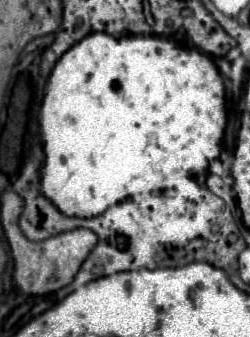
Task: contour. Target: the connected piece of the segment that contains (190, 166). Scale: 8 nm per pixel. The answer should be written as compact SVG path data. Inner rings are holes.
M104 32L86 36L56 62L44 90L40 108L40 136L44 144L42 196L66 216L94 218L134 194L158 192L174 188L184 180L198 180L222 150L226 128L222 88L224 82L218 68L196 48L180 48L160 36L129 34L116 38ZM190 96L200 100L194 102ZM202 96L222 96L222 100ZM148 118L156 118L154 126L148 126Z

